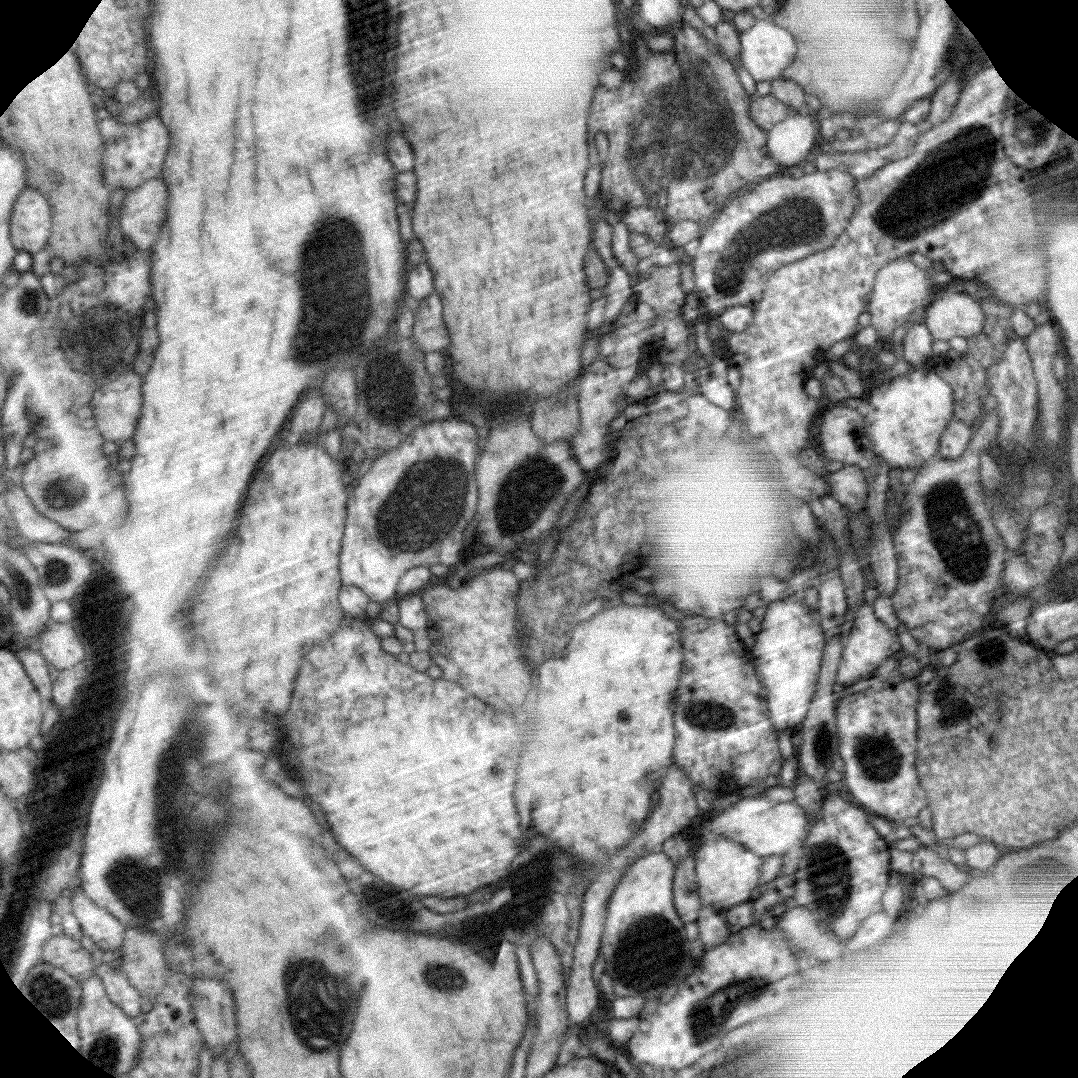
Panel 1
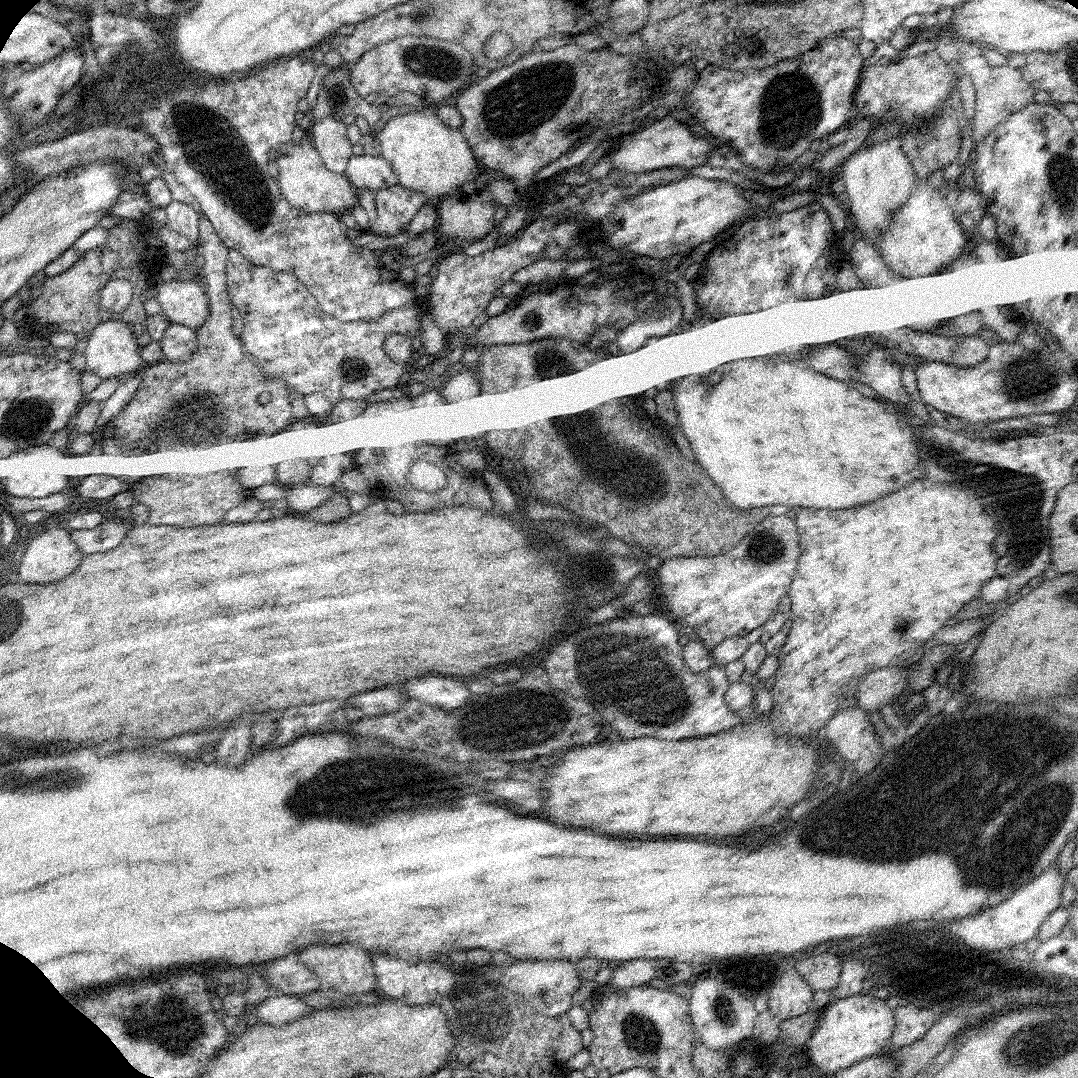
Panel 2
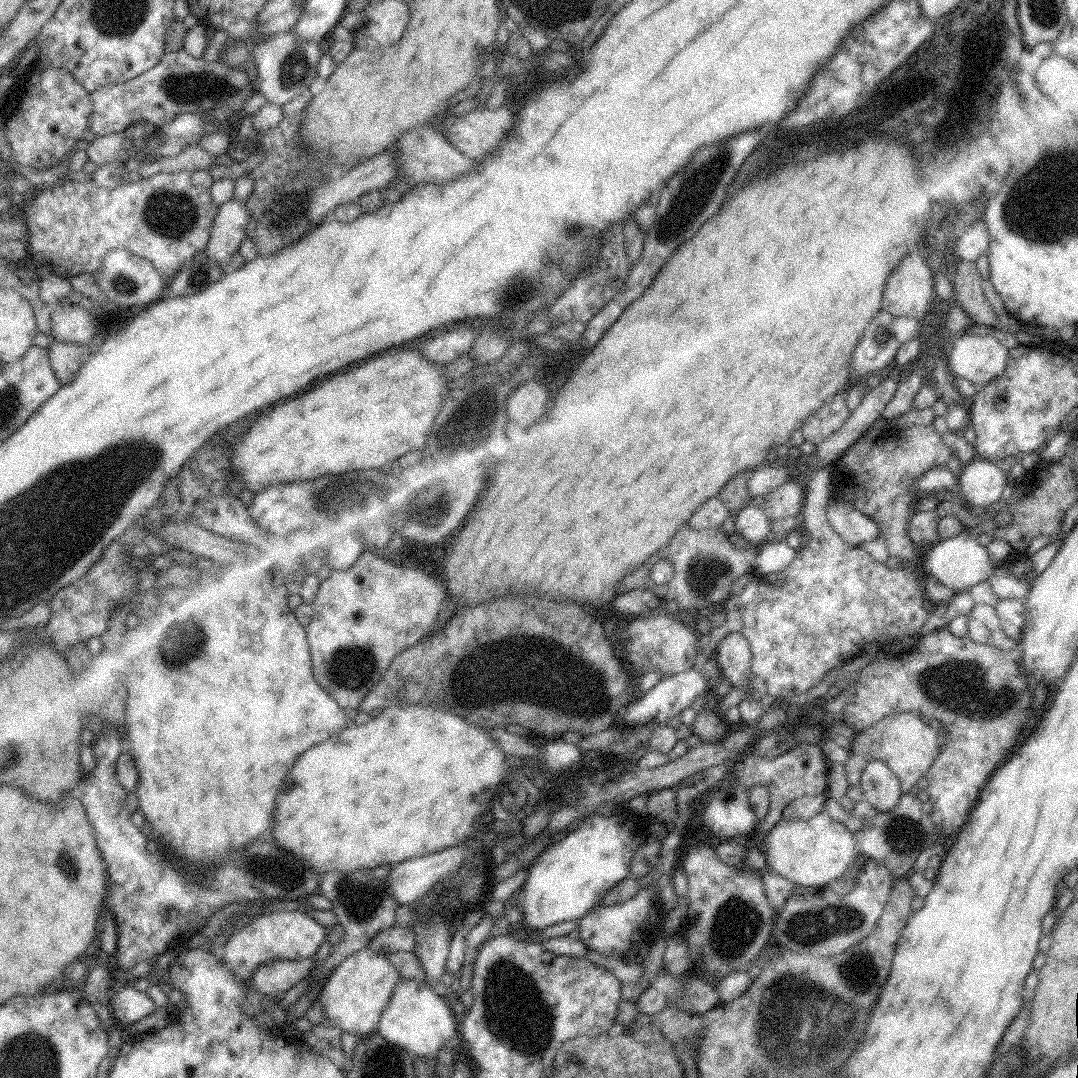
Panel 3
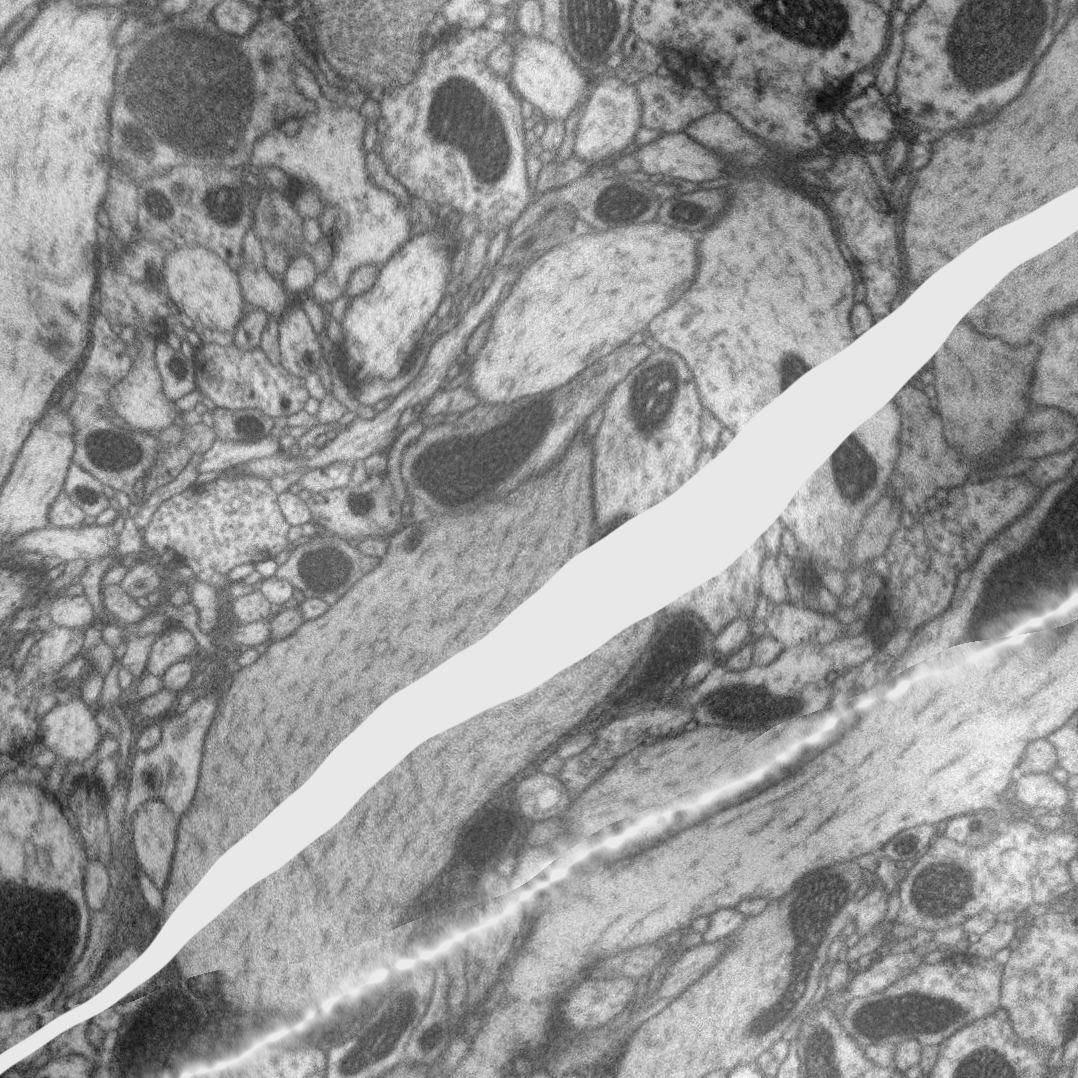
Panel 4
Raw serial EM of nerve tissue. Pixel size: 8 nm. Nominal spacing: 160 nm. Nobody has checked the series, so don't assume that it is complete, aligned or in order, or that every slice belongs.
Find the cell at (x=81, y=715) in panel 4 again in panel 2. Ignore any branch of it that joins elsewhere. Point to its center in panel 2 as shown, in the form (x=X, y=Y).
(x=40, y=479)

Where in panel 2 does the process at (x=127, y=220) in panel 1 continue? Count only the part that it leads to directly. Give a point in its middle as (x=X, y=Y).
(x=346, y=971)

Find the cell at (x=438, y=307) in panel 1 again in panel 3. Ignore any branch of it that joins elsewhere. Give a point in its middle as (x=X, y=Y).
(x=526, y=402)

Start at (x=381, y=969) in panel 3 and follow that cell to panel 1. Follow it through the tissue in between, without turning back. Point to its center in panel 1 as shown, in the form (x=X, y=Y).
(x=727, y=873)

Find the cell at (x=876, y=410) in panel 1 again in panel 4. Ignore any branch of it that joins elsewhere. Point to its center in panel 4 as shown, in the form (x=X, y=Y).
(x=208, y=289)

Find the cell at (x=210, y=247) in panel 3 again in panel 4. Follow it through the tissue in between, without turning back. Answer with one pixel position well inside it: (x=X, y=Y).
(x=873, y=908)

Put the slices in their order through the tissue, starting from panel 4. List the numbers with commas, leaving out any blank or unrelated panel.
4, 3, 2, 1

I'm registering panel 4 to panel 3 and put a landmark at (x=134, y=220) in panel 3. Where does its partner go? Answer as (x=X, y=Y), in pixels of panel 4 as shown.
(x=971, y=885)

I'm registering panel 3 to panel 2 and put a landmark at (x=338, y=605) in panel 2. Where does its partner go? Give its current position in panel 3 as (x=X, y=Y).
(x=667, y=406)

